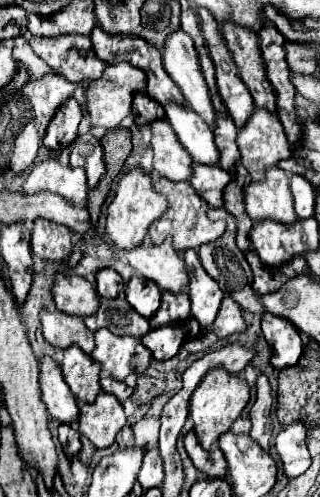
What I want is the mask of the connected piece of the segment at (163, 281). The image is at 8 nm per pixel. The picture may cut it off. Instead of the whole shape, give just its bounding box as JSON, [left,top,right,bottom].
[111,238,189,292]

